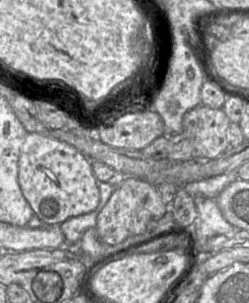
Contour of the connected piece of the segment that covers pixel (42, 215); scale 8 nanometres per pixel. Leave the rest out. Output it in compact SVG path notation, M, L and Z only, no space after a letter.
M27 133L20 149L18 182L34 214L46 225L60 225L71 217L94 211L100 191L91 160L81 151L49 135Z

